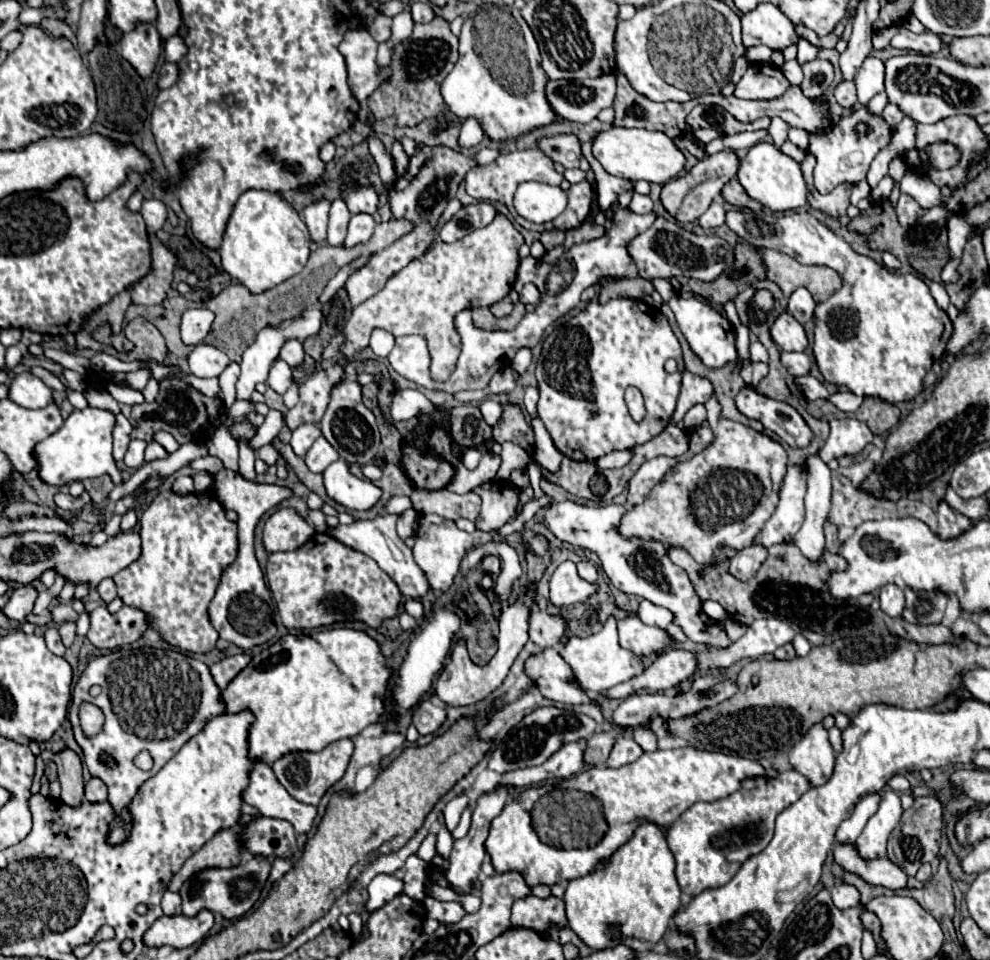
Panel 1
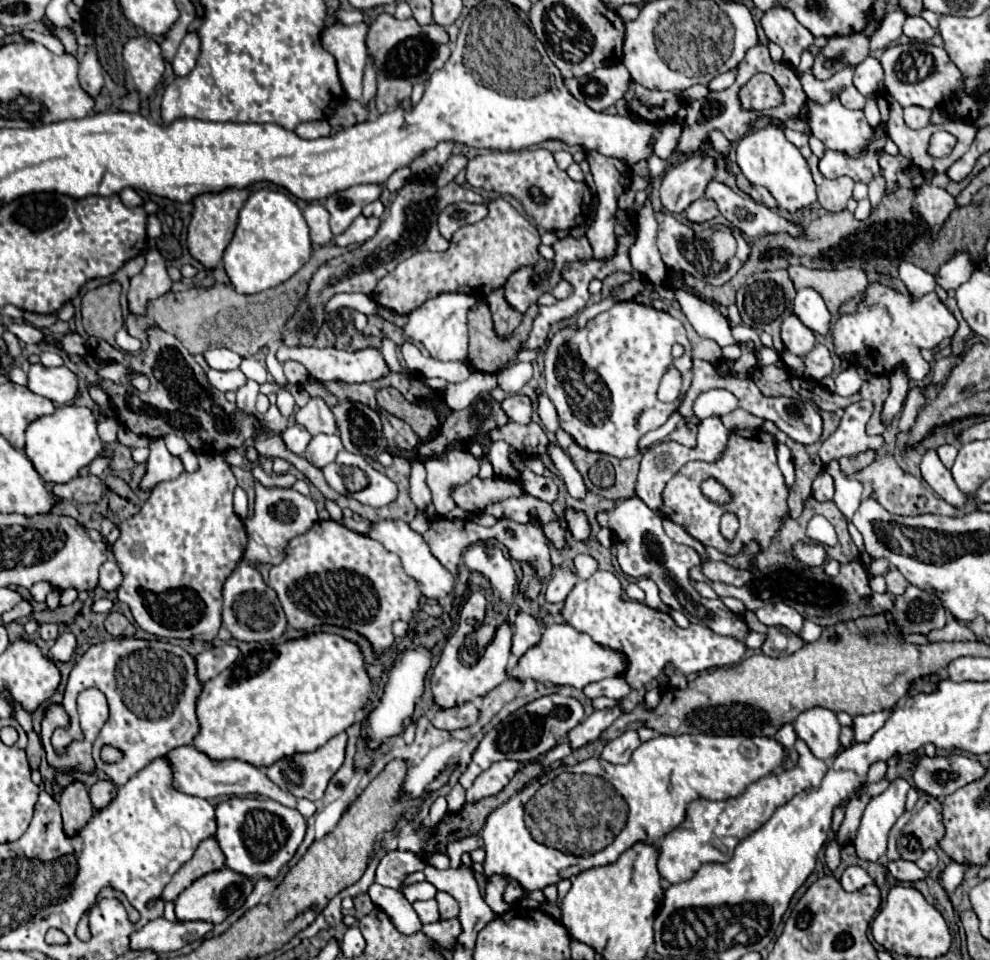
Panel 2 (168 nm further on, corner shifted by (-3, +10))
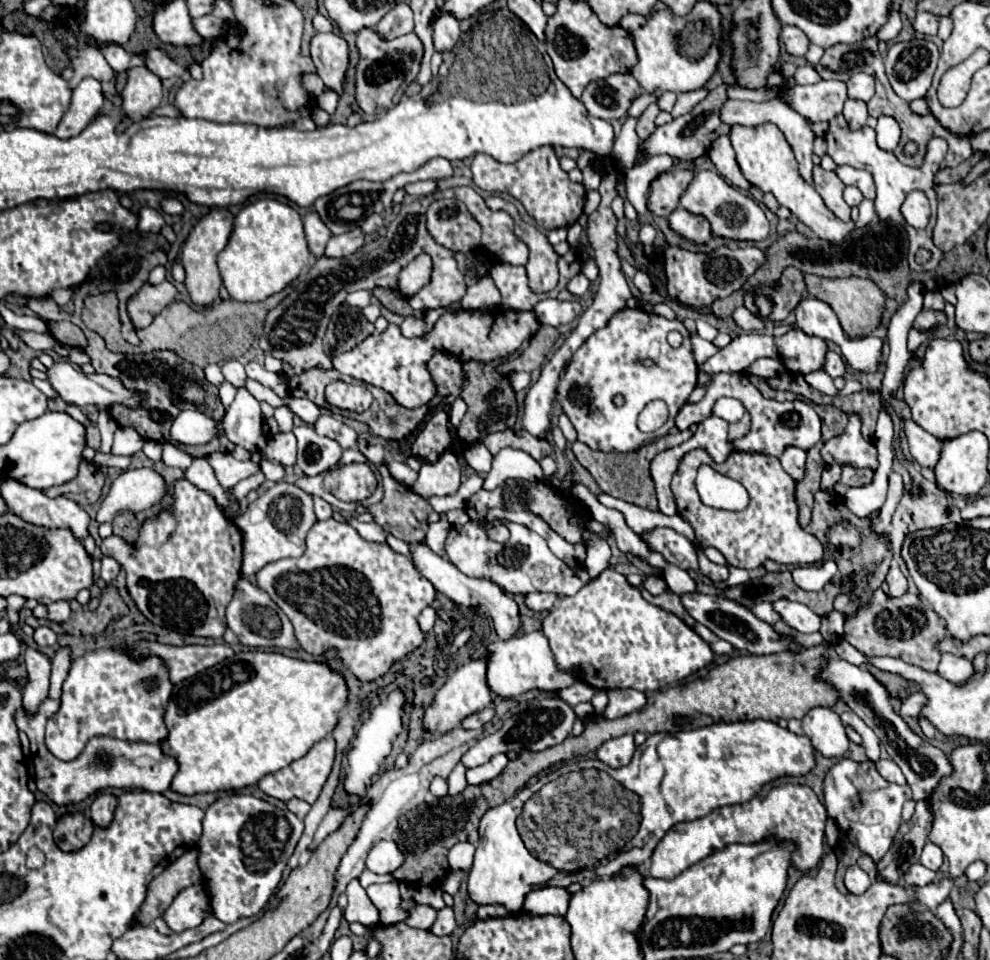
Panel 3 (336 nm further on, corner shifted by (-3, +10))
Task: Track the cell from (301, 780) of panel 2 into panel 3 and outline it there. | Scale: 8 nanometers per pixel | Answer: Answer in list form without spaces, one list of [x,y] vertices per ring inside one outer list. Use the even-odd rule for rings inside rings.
[[[326,737],[322,739],[320,743],[316,743],[316,747],[312,747],[312,751],[296,761],[292,761],[288,767],[280,769],[280,771],[274,771],[274,773],[268,773],[264,775],[258,783],[260,783],[260,789],[270,795],[270,797],[276,797],[280,801],[288,801],[292,797],[298,797],[298,799],[304,799],[308,801],[310,805],[318,799],[330,771],[332,771],[332,765],[334,765],[334,753],[336,753],[336,741],[334,737]]]

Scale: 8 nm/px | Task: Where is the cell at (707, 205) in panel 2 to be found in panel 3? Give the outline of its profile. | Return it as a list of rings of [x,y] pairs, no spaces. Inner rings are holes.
[[[678,207],[668,221],[670,227],[686,239],[692,239],[696,243],[706,243],[710,239],[710,223],[704,215],[694,215],[684,207]]]

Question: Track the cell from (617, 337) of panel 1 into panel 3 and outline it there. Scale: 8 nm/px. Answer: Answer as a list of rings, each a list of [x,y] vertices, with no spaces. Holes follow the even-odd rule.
[[[622,309],[612,315],[606,327],[598,329],[570,359],[560,375],[556,399],[562,411],[578,431],[578,441],[586,443],[594,451],[632,453],[644,443],[664,437],[674,427],[674,417],[688,401],[698,383],[698,365],[694,361],[690,333],[678,319],[664,319],[642,309]],[[670,331],[680,331],[684,343],[680,349],[672,349],[666,341]],[[644,359],[654,361],[652,367],[642,365]],[[622,395],[624,405],[614,405],[614,397]],[[654,399],[668,403],[670,417],[662,429],[654,433],[642,433],[636,427],[636,417]],[[584,403],[584,405],[574,405]]]

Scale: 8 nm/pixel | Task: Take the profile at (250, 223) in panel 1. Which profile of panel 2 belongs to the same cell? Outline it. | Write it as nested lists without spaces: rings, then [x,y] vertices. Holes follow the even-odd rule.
[[[260,189],[248,197],[240,209],[240,221],[230,245],[224,251],[224,269],[238,293],[260,293],[290,279],[312,255],[308,225],[296,203],[270,189]]]

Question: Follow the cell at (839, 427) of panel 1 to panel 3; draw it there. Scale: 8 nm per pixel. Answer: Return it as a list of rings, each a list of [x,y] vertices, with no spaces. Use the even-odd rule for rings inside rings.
[[[852,413],[848,427],[844,429],[842,435],[832,437],[830,441],[824,443],[822,447],[822,459],[832,465],[850,465],[850,467],[870,467],[876,469],[876,447],[874,443],[866,441],[860,435],[860,427],[862,427],[862,419],[860,415]]]

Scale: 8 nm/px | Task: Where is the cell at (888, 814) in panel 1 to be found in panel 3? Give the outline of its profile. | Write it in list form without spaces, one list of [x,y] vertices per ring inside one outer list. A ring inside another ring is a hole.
[[[842,759],[828,771],[824,779],[824,799],[828,815],[848,821],[848,829],[856,837],[856,845],[874,861],[880,861],[890,849],[902,823],[902,805],[906,799],[910,799],[910,795],[912,791],[908,785],[894,785],[884,781],[872,761],[856,763],[850,759]]]

